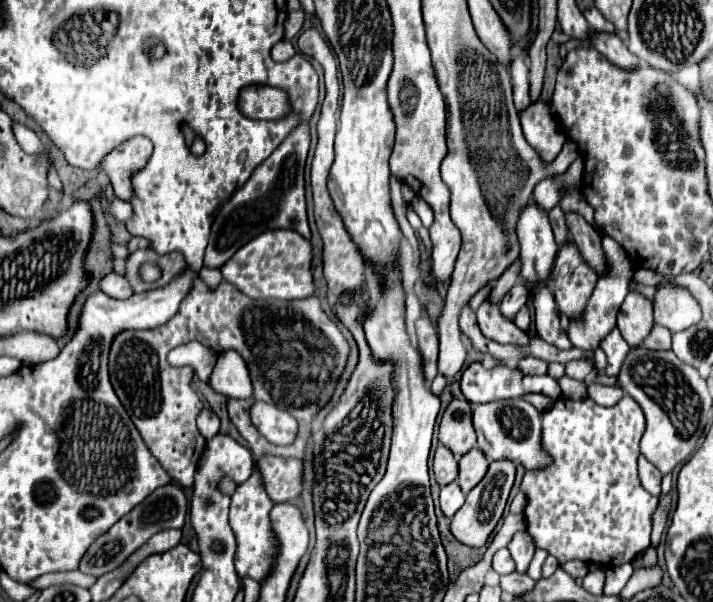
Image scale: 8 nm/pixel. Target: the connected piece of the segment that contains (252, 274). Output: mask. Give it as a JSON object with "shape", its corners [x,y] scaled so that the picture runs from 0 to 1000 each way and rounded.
{"shape":[[[376,382],[342,405],[311,445],[311,462],[328,468],[351,495],[424,498],[440,492],[438,409],[410,382]]]}

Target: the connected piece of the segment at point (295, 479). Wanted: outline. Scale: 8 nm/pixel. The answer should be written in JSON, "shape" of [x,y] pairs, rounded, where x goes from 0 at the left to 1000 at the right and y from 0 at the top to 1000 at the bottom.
{"shape":[[[367,757],[362,774],[370,791],[370,807],[384,837],[412,831],[424,821],[426,801],[426,771],[415,761],[390,761],[390,757]]]}

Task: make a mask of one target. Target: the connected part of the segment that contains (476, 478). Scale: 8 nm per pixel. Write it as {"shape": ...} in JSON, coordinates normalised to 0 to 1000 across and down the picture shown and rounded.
{"shape":[[[662,744],[656,754],[645,761],[645,787],[642,787],[642,804],[651,821],[656,821],[682,787],[684,781],[684,761],[676,748]]]}

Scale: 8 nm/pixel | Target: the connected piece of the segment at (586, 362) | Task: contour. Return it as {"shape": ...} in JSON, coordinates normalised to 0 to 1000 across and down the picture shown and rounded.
{"shape":[[[826,596],[802,598],[794,605],[792,621],[804,630],[819,633],[832,618],[832,603]]]}

